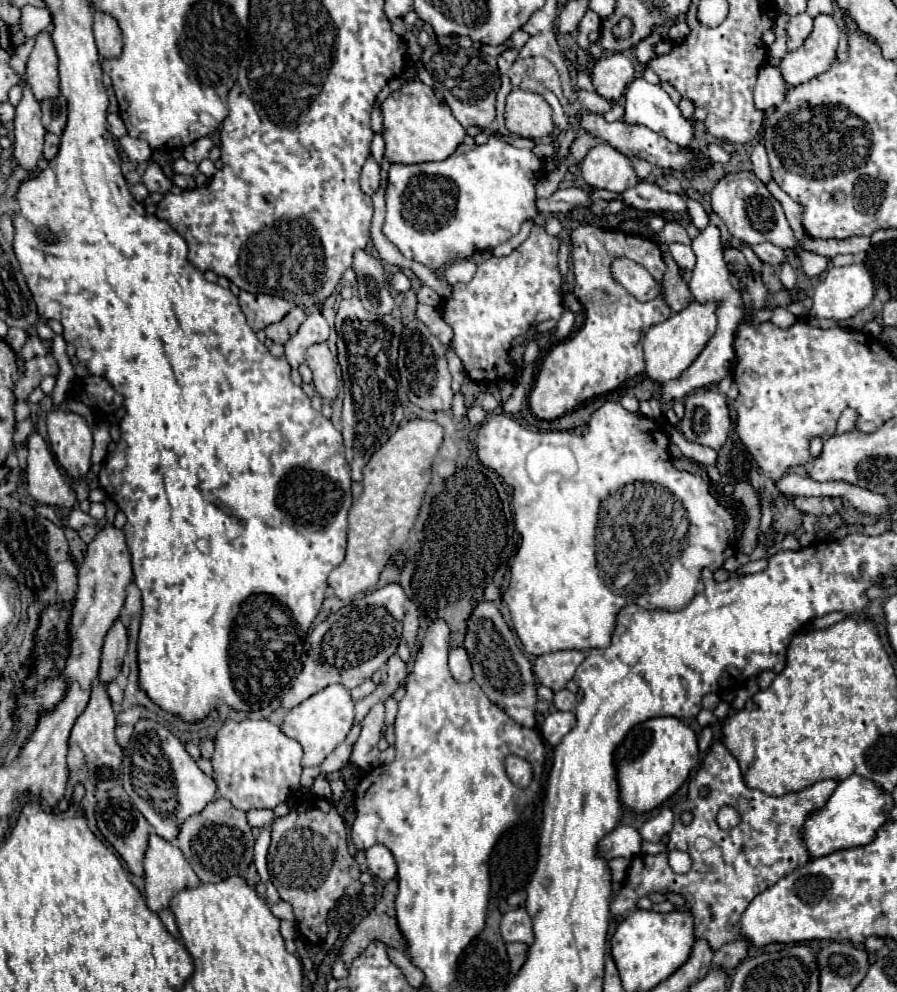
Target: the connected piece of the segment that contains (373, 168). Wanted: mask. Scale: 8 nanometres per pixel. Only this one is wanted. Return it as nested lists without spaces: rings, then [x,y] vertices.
[[[368,156],[366,162],[364,162],[364,166],[362,166],[360,186],[362,186],[362,190],[366,194],[374,194],[374,190],[378,188],[378,184],[380,184],[380,166],[378,166],[378,162],[372,156]]]

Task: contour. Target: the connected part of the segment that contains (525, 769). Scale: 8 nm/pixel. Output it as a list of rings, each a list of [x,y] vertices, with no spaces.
[[[510,754],[510,756],[506,756],[506,760],[504,760],[504,768],[506,768],[508,778],[510,778],[516,786],[526,788],[526,786],[532,782],[532,766],[530,766],[528,760]]]

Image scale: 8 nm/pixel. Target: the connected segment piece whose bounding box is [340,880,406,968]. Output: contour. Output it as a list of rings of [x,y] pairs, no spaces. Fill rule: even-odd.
[[[390,880],[376,908],[348,934],[348,938],[344,940],[342,952],[340,952],[340,960],[344,962],[346,968],[372,940],[380,940],[398,950],[406,950],[406,942],[396,924],[396,910],[394,910],[396,894],[398,894],[398,882]]]

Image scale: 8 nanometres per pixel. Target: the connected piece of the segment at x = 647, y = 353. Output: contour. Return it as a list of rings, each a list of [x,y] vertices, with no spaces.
[[[692,302],[688,308],[684,308],[682,312],[672,314],[668,320],[664,320],[662,324],[652,326],[642,340],[644,346],[644,372],[650,380],[654,380],[656,384],[666,384],[668,380],[678,380],[682,376],[682,372],[688,368],[688,364],[692,364],[692,360],[696,360],[696,356],[702,352],[704,344],[710,340],[710,336],[716,332],[716,304],[700,304],[700,302]]]

